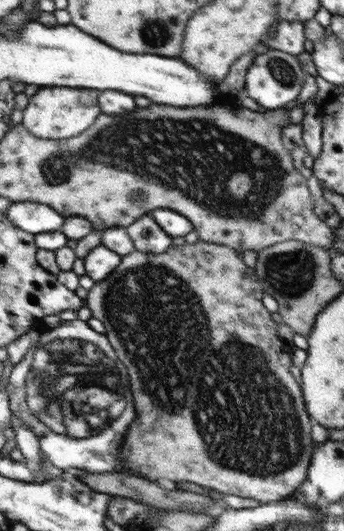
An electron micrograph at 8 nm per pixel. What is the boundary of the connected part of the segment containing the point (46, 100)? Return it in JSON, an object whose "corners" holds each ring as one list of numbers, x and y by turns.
{"corners":[[40,87,29,98,29,104,23,111,23,123,39,138,47,140,73,138,91,128,93,122,103,113,98,99,100,94,100,90,92,88]]}

